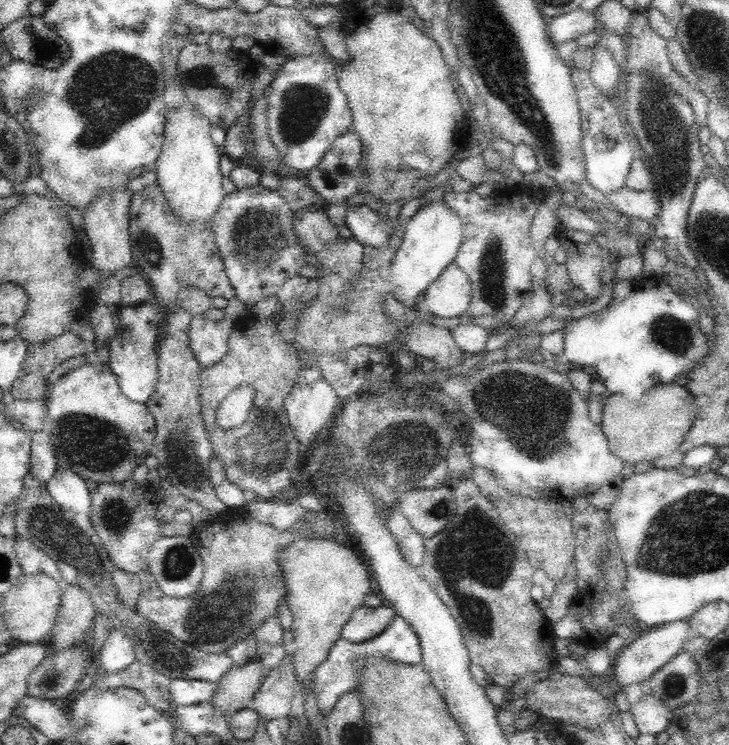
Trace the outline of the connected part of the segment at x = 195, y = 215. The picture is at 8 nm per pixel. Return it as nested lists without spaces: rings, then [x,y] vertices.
[[[187,101],[178,108],[168,110],[164,122],[164,140],[155,171],[157,184],[162,188],[172,212],[195,224],[209,222],[224,200],[220,155],[210,135],[210,125],[209,118]]]

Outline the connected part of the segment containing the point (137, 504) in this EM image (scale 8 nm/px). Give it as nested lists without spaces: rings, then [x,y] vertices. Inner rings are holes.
[[[134,479],[120,482],[100,482],[90,492],[91,524],[104,550],[116,569],[137,575],[147,568],[148,552],[160,538],[162,523],[158,520],[159,498],[152,486],[141,486]]]

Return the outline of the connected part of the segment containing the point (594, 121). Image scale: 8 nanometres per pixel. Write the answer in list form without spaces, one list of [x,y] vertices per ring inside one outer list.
[[[572,65],[570,70],[582,116],[581,149],[585,160],[586,179],[593,188],[604,194],[615,193],[626,188],[626,180],[637,152],[634,152],[634,146],[630,144],[632,140],[626,134],[614,99],[601,93],[601,90],[593,84],[588,70],[574,68]]]

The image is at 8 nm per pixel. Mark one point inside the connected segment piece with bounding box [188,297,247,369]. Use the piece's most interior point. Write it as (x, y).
(208, 339)

